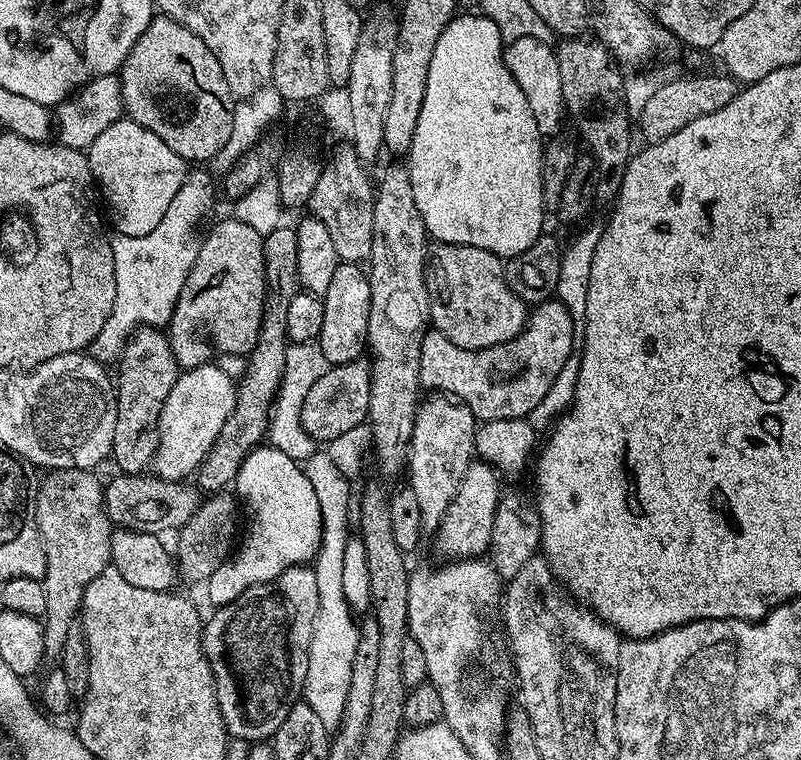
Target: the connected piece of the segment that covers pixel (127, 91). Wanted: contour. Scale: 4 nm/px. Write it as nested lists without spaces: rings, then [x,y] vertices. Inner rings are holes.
[[[163,14],[153,15],[118,75],[127,119],[158,134],[185,162],[211,161],[226,146],[237,101],[226,86],[218,58],[186,26]]]

